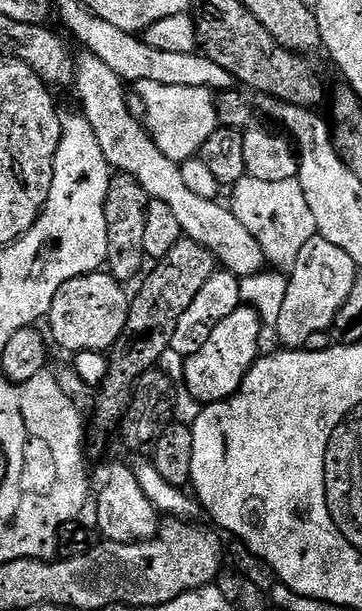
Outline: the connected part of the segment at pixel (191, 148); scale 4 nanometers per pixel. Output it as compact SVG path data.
M143 80L135 86L136 101L138 98L145 109L145 129L155 140L159 152L178 164L198 157L203 144L207 144L209 137L219 129L214 97L214 91L207 88L175 88L171 84L155 84L151 80Z

